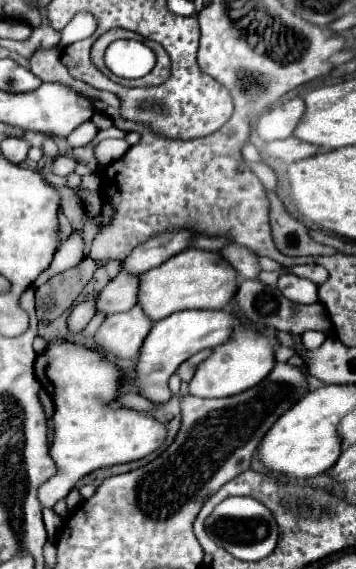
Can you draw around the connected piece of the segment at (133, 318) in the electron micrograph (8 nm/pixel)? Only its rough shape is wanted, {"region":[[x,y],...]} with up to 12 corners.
{"region":[[140,306],[108,316],[94,342],[102,354],[138,356],[152,322]]}

